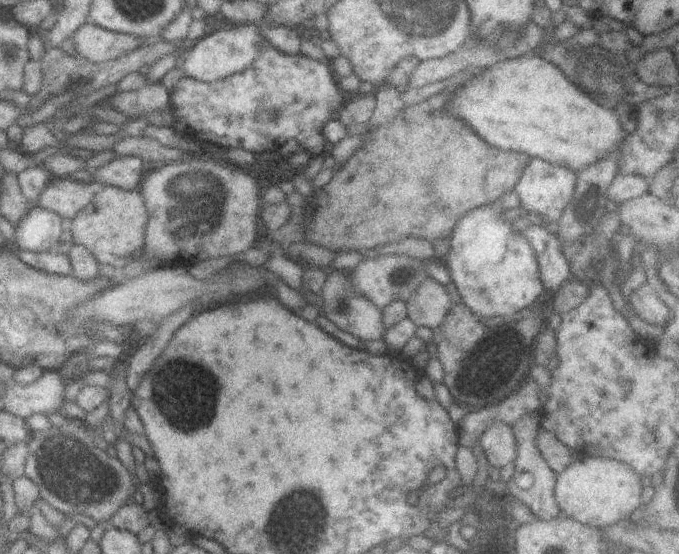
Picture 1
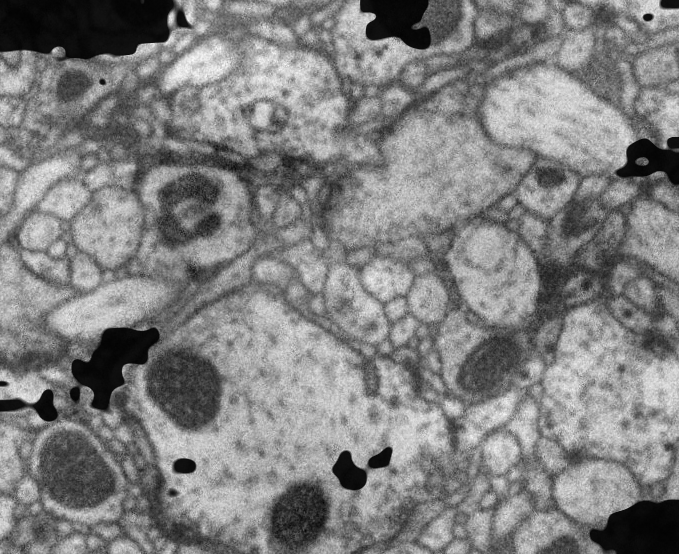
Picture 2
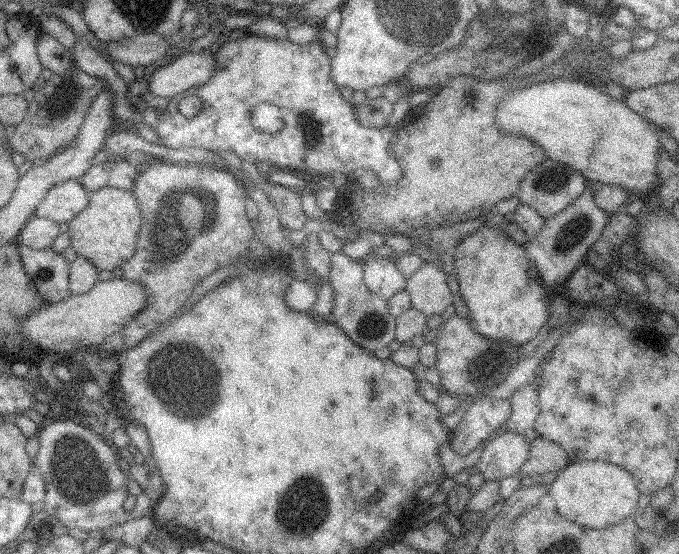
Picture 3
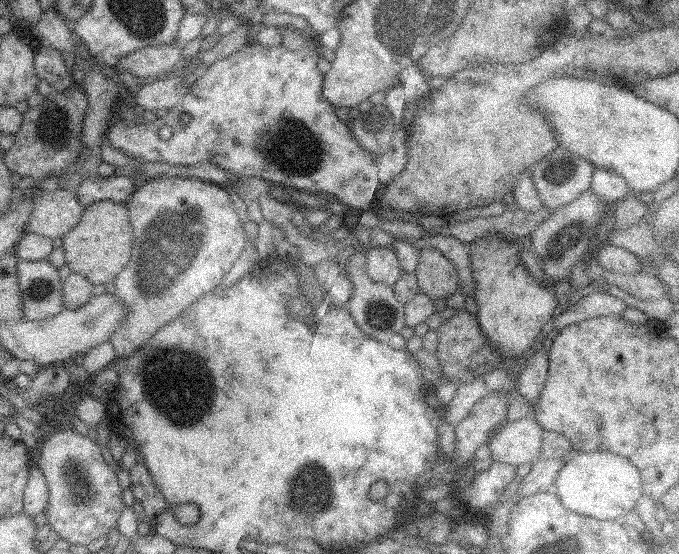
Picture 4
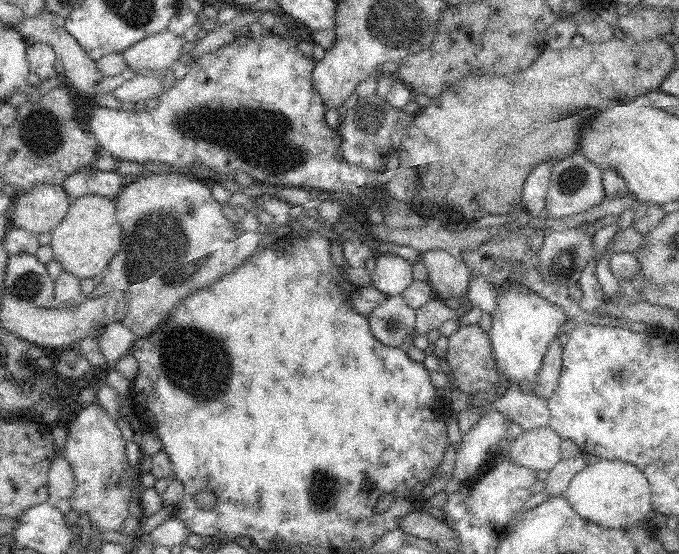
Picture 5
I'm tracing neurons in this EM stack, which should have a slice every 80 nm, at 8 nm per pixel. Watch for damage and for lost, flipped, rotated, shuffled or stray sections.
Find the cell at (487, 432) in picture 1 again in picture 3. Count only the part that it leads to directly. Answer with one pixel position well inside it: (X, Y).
(503, 454)

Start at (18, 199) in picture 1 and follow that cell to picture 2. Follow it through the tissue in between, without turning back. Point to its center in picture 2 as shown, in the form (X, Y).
(2, 180)

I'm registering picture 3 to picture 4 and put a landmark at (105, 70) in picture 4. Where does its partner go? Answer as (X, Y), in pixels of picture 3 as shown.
(109, 59)

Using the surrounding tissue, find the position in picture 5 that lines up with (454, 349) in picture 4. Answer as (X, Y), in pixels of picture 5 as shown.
(465, 356)

